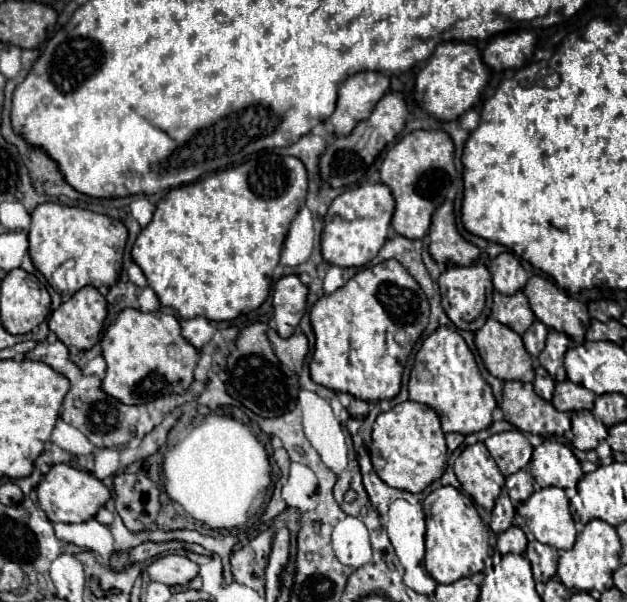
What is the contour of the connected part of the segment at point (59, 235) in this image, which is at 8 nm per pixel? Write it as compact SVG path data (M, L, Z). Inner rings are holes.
M43 202L31 214L31 260L49 284L61 294L73 295L83 286L113 286L117 282L117 272L121 270L125 242L127 228L121 220L111 220L105 214L97 214L85 208Z

